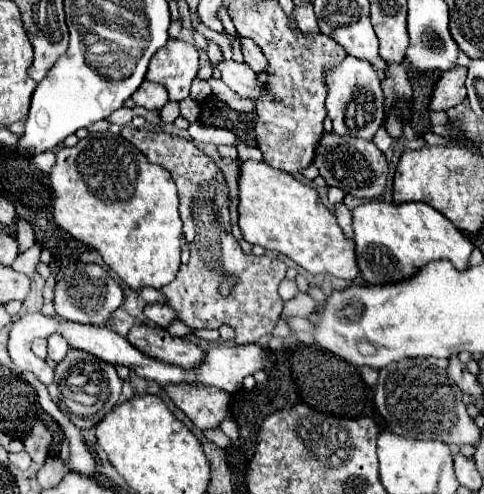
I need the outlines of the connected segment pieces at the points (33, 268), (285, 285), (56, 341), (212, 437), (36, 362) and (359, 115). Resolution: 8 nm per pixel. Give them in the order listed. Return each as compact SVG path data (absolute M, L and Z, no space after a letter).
M35 243L29 251L25 251L25 253L21 253L21 255L17 257L17 261L13 263L13 267L15 267L17 271L23 271L23 273L26 273L30 278L33 278L37 273L39 253L41 253L41 245Z
M284 279L279 285L278 292L283 301L288 301L297 295L299 289L294 280Z
M51 335L49 337L49 347L47 347L47 359L59 363L61 359L65 359L69 351L69 345L65 343L65 339L61 335Z
M205 429L205 431L203 431L203 435L205 435L209 441L217 443L221 449L225 449L225 447L229 447L229 445L231 445L229 437L227 437L221 429Z
M43 313L25 315L11 323L11 333L9 333L9 355L13 363L25 371L33 371L45 385L53 383L53 369L45 367L45 361L33 355L31 341L35 337L47 337L55 333L57 323L59 321L45 317Z
M347 55L337 67L325 71L325 85L327 85L327 111L333 121L333 131L337 135L351 133L361 139L373 139L375 131L385 121L385 97L381 89L381 79L377 77L373 65L367 59Z

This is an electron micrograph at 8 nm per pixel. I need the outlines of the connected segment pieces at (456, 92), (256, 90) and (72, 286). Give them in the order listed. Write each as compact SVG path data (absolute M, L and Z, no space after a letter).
M459 65L445 71L435 83L429 109L447 111L459 105L465 99L465 75L467 75L467 67L459 67Z
M221 59L215 67L221 71L221 79L235 93L239 93L241 97L245 97L245 99L257 99L261 95L263 85L257 85L255 73L249 71L249 65L247 63L235 63L231 59L229 61L227 59Z
M75 261L75 263L69 263L61 281L57 281L53 303L55 303L55 313L59 317L75 321L75 323L83 323L83 325L101 327L121 307L123 291L119 283L109 275L109 271L105 271L101 265Z

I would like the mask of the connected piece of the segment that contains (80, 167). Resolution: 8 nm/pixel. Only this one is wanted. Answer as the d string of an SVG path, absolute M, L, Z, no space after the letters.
M103 131L91 133L75 147L63 147L57 153L57 163L49 179L55 191L53 215L57 225L77 241L93 247L127 287L133 291L143 287L161 289L175 279L181 265L181 217L177 209L177 187L167 169L149 163L147 157L121 135Z

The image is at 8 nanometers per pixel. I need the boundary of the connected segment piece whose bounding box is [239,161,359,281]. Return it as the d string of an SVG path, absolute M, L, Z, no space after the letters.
M245 161L241 165L239 227L245 241L287 255L311 275L331 273L345 281L353 281L359 275L355 243L343 235L333 213L321 203L317 191L263 161Z

